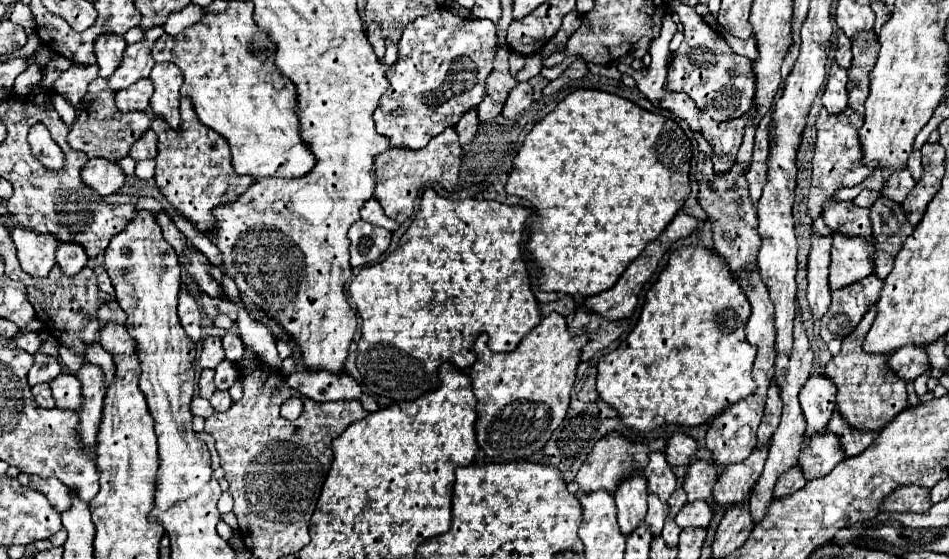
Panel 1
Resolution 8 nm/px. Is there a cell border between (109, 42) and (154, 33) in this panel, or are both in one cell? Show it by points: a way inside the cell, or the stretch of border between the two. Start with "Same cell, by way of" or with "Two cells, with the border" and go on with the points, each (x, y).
Two cells, with the border (107, 78), (111, 77), (115, 69), (119, 67), (123, 53), (128, 46)

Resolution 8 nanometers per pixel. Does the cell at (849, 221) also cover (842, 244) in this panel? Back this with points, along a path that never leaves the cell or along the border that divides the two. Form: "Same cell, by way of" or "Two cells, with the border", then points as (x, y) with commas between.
Two cells, with the border (833, 232), (840, 231), (845, 233), (845, 235), (863, 236), (868, 238), (871, 238), (873, 236)

